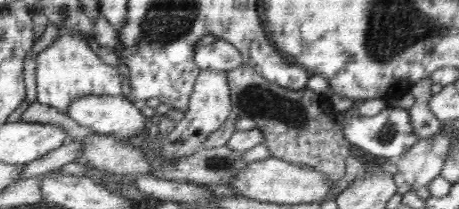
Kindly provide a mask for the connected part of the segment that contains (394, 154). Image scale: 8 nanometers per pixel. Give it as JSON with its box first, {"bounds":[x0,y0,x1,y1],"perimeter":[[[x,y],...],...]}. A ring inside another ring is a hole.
{"bounds":[341,106,420,160],"perimeter":[[[396,106],[386,107],[374,117],[362,117],[357,113],[349,114],[344,118],[344,123],[342,123],[341,127],[342,132],[344,132],[344,138],[351,144],[357,145],[364,151],[372,153],[372,155],[391,160],[402,156],[402,153],[410,149],[420,138],[414,132],[414,126],[410,122],[409,111]]]}

